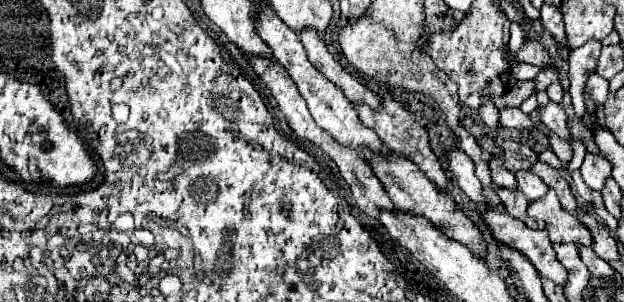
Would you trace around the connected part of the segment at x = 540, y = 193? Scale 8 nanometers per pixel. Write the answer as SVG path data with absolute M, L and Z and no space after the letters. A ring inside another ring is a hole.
M517 172L517 184L519 184L519 190L527 196L527 200L537 200L537 198L543 198L549 188L545 186L545 182L541 182L539 176L535 176L533 172Z

